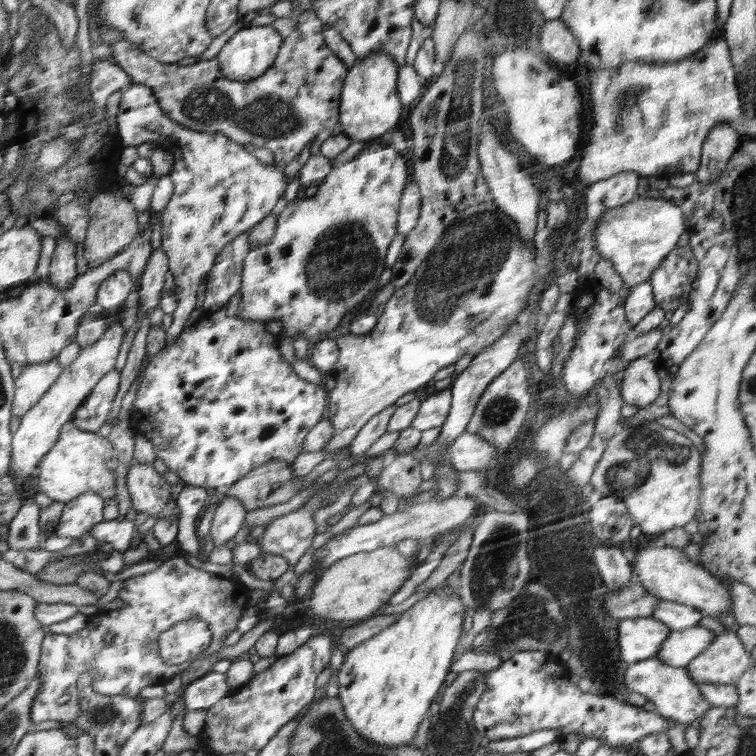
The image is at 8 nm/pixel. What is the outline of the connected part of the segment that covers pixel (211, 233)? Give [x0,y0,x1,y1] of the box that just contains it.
[117,84,286,345]

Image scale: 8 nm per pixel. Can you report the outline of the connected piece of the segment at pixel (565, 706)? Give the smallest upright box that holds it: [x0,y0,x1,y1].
[473,650,691,749]

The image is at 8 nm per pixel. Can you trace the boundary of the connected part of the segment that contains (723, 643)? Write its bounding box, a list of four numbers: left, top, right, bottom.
[685,628,750,685]

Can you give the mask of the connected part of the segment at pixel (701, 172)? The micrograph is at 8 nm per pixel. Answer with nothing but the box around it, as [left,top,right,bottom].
[696,123,740,183]

